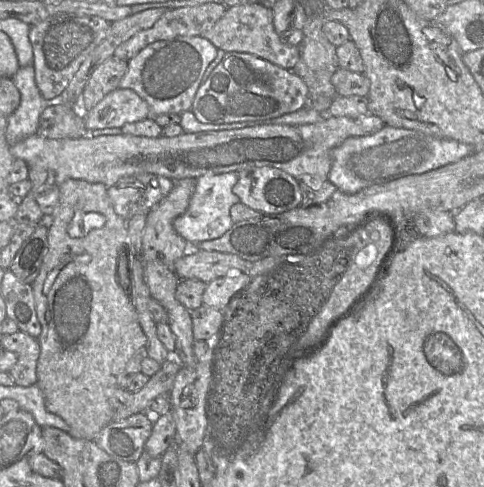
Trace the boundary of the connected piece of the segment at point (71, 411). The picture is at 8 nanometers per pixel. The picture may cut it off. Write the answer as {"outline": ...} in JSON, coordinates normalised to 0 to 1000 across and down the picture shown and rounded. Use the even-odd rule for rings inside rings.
{"outline":[[[138,368],[120,378],[122,417],[99,464],[99,511],[87,536],[79,567],[64,583],[79,659],[85,667],[85,684],[76,694],[83,708],[83,729],[76,741],[76,791],[85,799],[95,840],[126,856],[145,879],[145,893],[192,906],[205,887],[236,862],[238,840],[227,832],[219,801],[238,795],[246,770],[256,762],[269,735],[289,719],[300,719],[302,690],[289,669],[285,647],[273,622],[267,602],[252,587],[246,567],[246,542],[254,526],[262,530],[264,476],[260,452],[248,446],[236,431],[221,398],[221,382],[211,376],[186,376],[163,368]]]}

